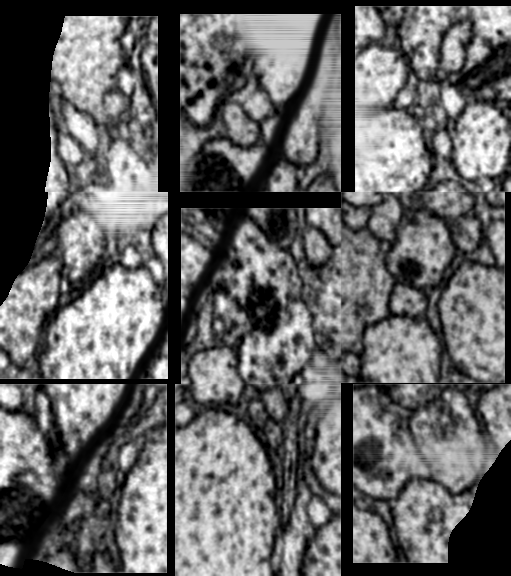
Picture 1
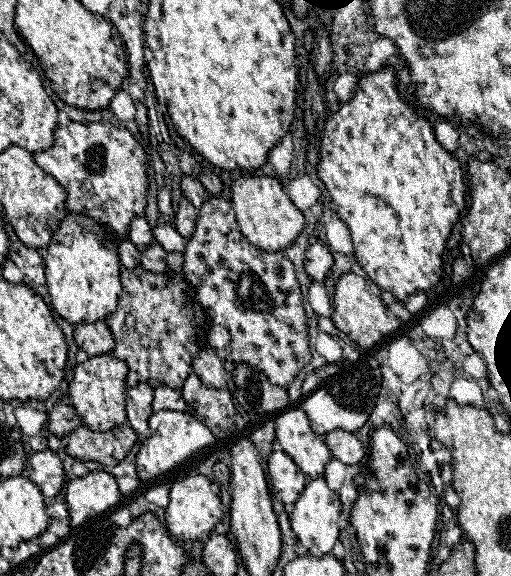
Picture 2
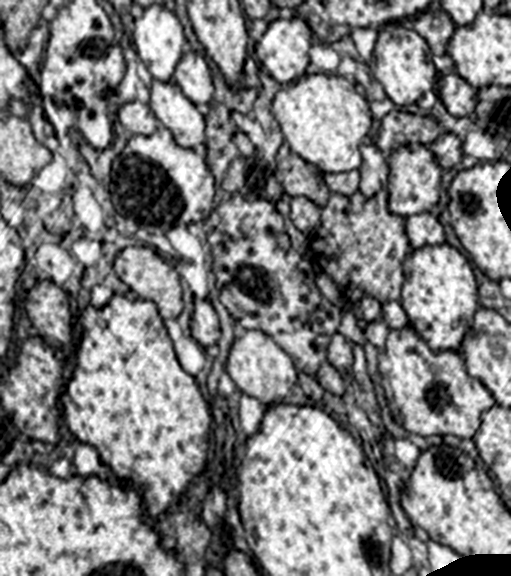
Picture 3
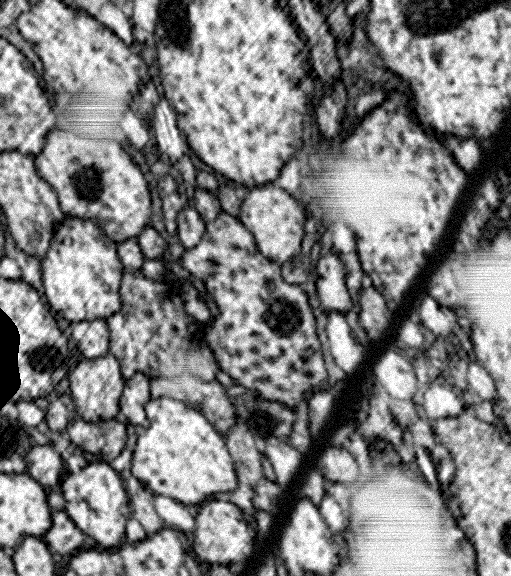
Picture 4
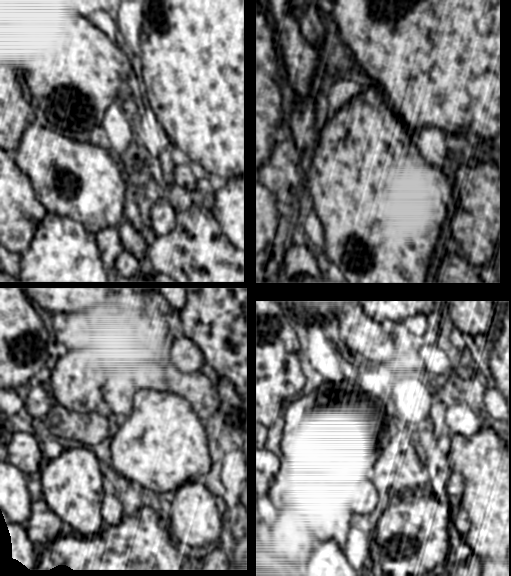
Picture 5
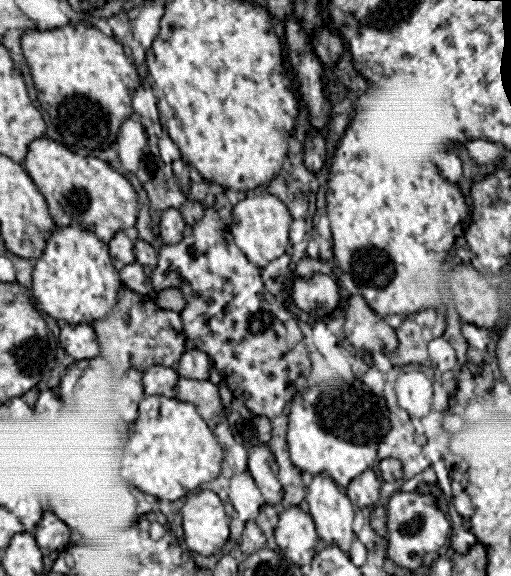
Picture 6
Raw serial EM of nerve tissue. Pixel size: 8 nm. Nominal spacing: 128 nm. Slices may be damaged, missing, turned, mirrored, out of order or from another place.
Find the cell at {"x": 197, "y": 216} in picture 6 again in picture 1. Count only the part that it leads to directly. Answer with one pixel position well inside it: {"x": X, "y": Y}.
{"x": 276, "y": 403}

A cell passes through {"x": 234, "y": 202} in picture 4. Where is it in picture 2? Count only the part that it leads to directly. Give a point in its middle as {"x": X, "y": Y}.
{"x": 214, "y": 186}

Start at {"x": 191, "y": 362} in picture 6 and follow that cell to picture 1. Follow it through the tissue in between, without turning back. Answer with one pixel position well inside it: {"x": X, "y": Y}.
{"x": 317, "y": 249}

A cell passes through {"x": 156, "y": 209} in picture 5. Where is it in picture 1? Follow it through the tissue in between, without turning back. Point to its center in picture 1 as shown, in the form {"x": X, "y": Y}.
{"x": 288, "y": 384}

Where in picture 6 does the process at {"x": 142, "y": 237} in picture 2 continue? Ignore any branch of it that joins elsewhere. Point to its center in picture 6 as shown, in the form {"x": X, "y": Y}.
{"x": 147, "y": 255}

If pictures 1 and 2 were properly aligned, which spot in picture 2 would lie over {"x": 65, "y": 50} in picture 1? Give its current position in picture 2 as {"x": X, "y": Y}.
{"x": 503, "y": 466}

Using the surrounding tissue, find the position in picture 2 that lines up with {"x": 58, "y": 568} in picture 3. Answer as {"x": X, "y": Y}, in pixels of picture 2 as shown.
{"x": 486, "y": 40}

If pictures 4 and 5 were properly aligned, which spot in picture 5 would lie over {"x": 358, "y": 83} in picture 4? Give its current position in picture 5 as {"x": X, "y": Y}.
{"x": 329, "y": 68}

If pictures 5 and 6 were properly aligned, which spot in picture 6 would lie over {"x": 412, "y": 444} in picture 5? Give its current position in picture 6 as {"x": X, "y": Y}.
{"x": 414, "y": 432}

